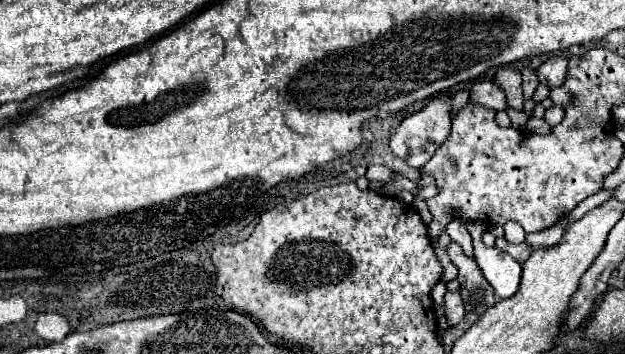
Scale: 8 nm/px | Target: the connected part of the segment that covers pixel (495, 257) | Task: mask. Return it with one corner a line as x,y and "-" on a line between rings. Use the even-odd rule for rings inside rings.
452,213
452,215
454,215
454,219
460,219
464,223
464,227
468,229
468,233
473,240
476,263
478,263
480,271
484,273
486,281
492,285
494,293
502,299
512,297
518,291
518,285
520,285
522,265
516,259
512,259
508,253
504,253
496,247
484,245
480,238
483,223
480,223
480,221
464,221
458,213

